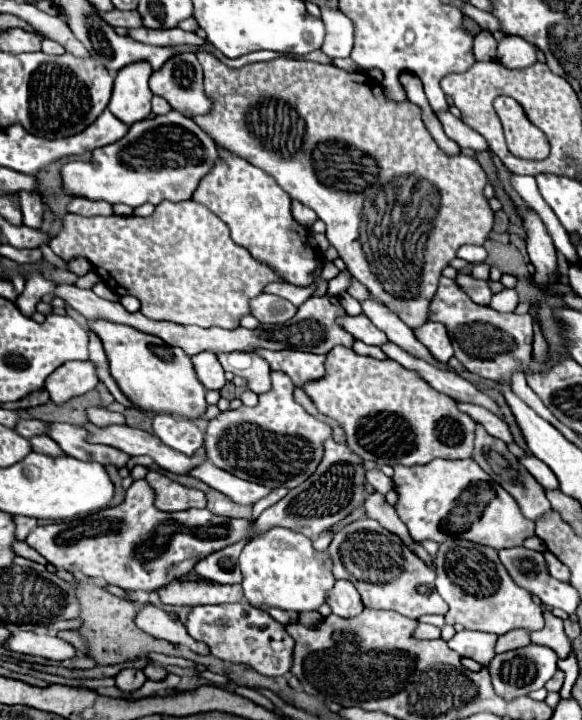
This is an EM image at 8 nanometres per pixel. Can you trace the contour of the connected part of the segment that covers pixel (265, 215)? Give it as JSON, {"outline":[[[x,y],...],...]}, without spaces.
{"outline":[[[220,146],[218,150],[222,152],[218,164],[202,178],[192,200],[224,220],[232,240],[250,250],[256,260],[272,266],[286,282],[296,286],[312,284],[318,252],[308,246],[308,228],[302,230],[298,228],[298,222],[292,220],[290,196],[264,170]]]}

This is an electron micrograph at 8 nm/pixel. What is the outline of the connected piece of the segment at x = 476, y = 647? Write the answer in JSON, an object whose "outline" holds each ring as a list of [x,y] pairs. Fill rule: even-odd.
{"outline":[[[462,630],[458,632],[448,646],[456,650],[460,656],[472,658],[482,666],[488,666],[490,660],[496,656],[494,646],[496,646],[498,636],[496,634],[486,634],[486,632],[474,632],[474,630]]]}

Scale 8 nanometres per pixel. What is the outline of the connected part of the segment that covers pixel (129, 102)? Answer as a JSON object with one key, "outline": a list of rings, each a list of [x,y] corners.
{"outline":[[[132,62],[132,66],[124,66],[116,72],[114,90],[110,98],[110,112],[126,124],[134,124],[144,120],[150,114],[152,90],[148,86],[152,70],[148,62]]]}

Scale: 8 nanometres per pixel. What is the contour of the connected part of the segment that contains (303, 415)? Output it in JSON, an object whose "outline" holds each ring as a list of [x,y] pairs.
{"outline":[[[272,370],[270,378],[272,390],[260,394],[256,406],[226,410],[208,422],[206,454],[214,466],[238,478],[268,488],[296,488],[318,468],[324,454],[324,440],[332,436],[332,430],[294,402],[294,384],[288,374]]]}

